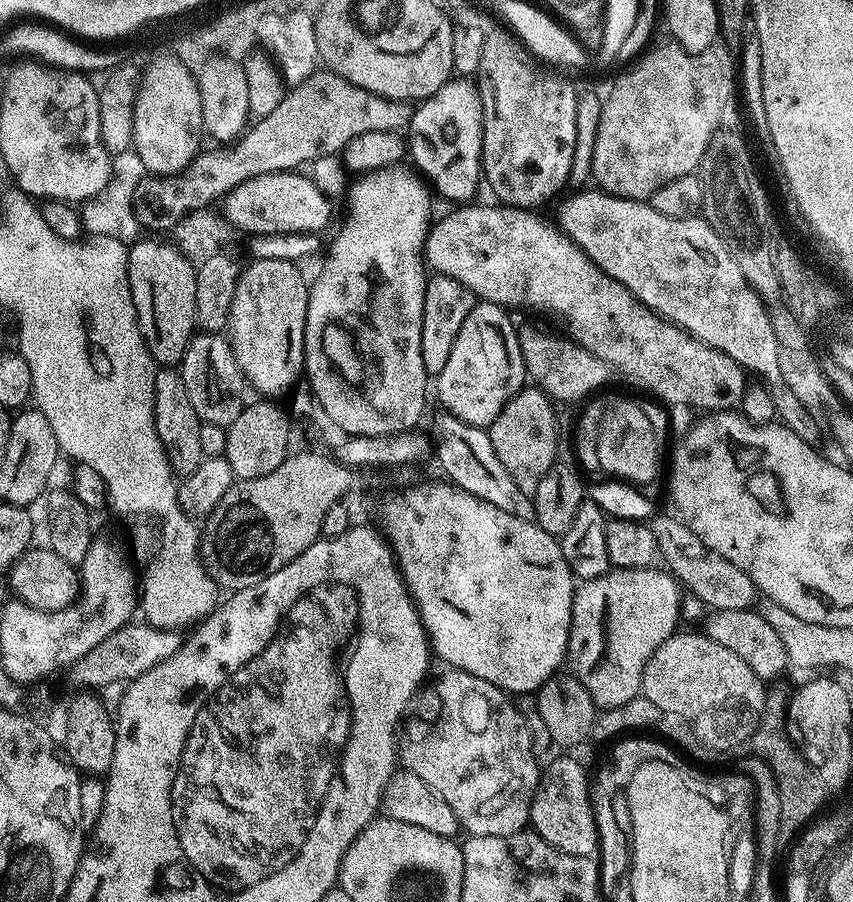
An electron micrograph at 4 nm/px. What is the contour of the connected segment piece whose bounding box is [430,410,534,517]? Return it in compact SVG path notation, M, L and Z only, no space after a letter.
M440 410L430 427L430 435L433 439L434 456L439 462L445 476L457 488L462 488L483 501L490 502L500 510L508 513L512 508L512 514L516 512L528 512L528 508L534 508L532 497L524 490L519 489L514 478L506 466L499 461L494 453L492 440L483 428L470 426L462 422L458 417L447 410Z

